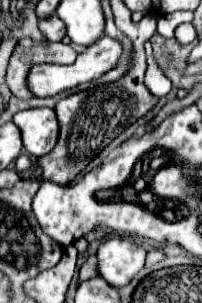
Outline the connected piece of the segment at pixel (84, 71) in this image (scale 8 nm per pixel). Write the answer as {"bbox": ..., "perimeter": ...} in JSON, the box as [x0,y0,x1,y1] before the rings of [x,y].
{"bbox":[29,37,123,97],"perimeter":[[[101,37],[101,41],[97,41],[97,45],[91,45],[83,53],[79,53],[73,65],[55,65],[55,63],[53,65],[51,63],[33,65],[31,71],[29,71],[29,89],[37,97],[53,97],[53,95],[57,95],[57,93],[61,93],[65,89],[75,89],[77,85],[99,79],[107,71],[115,69],[117,63],[119,63],[121,53],[123,53],[123,47],[121,47],[121,43],[117,39]]]}

